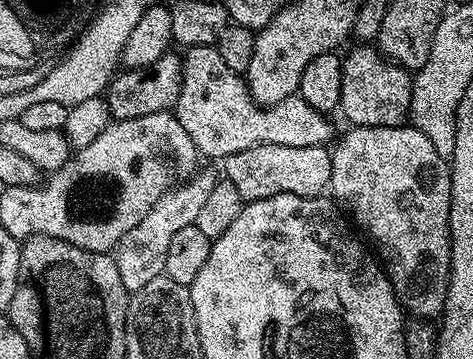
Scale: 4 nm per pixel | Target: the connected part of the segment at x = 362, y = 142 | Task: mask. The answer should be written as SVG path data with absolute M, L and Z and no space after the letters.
M353 126L335 140L332 153L331 198L351 218L355 226L376 242L379 262L388 273L394 293L409 316L432 321L444 314L448 292L448 266L452 252L450 239L450 197L452 196L452 168L449 160L438 157L434 145L418 128Z

